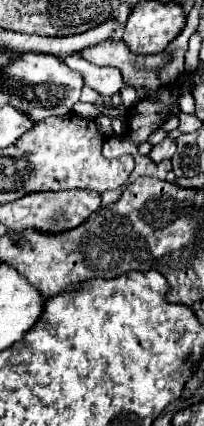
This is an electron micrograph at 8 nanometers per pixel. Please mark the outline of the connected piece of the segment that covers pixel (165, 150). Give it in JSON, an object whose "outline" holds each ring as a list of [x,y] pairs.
{"outline":[[[165,138],[161,144],[153,146],[149,158],[151,158],[155,164],[157,164],[157,162],[163,162],[163,160],[169,160],[169,158],[173,156],[173,152],[175,152],[175,146],[177,146],[177,142],[175,142],[173,138]]]}

